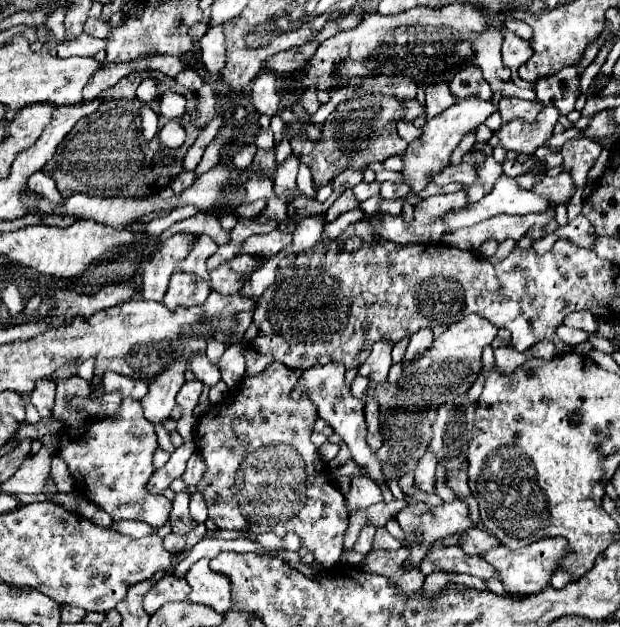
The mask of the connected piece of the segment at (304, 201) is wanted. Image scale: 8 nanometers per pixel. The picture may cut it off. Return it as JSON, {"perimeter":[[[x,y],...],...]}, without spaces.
{"perimeter":[[[334,191],[329,199],[322,203],[316,199],[308,199],[304,195],[299,196],[288,205],[288,216],[299,222],[305,217],[325,213],[342,192]]]}

